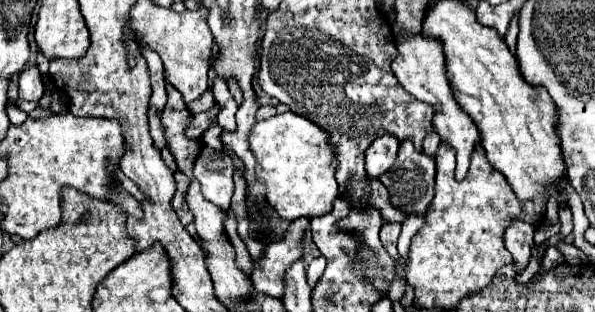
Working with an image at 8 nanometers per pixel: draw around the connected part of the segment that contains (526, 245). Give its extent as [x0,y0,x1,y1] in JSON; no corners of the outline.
[506,221,534,275]

